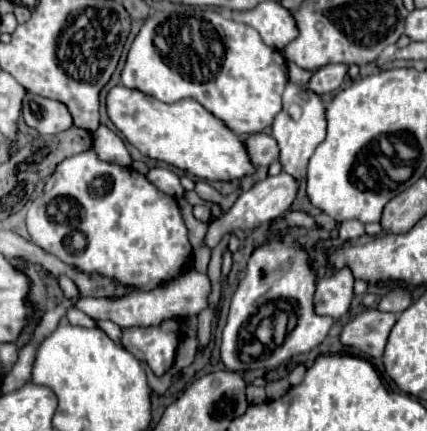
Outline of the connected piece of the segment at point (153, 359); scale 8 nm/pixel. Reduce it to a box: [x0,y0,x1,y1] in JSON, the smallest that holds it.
[121,317,181,377]

